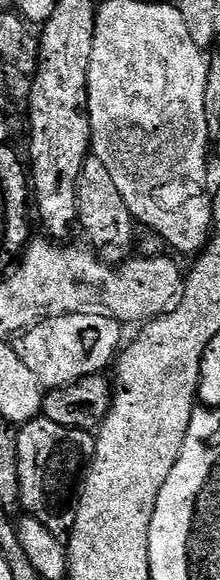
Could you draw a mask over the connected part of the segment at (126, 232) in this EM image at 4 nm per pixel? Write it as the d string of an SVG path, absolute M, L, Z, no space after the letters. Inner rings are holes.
M90 156L81 169L81 179L77 185L77 220L80 229L85 229L88 245L99 252L105 260L125 260L130 257L129 249L133 246L133 226L135 219L127 208L127 200L123 200L119 188L115 188L115 180L111 180L111 172L103 165L103 160Z

